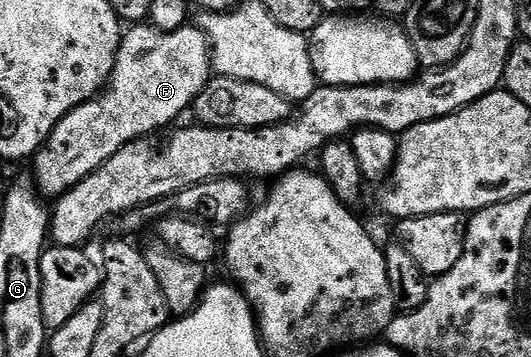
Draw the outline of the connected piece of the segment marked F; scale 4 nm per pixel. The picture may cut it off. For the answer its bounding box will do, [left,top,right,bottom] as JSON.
[34,23,211,199]

